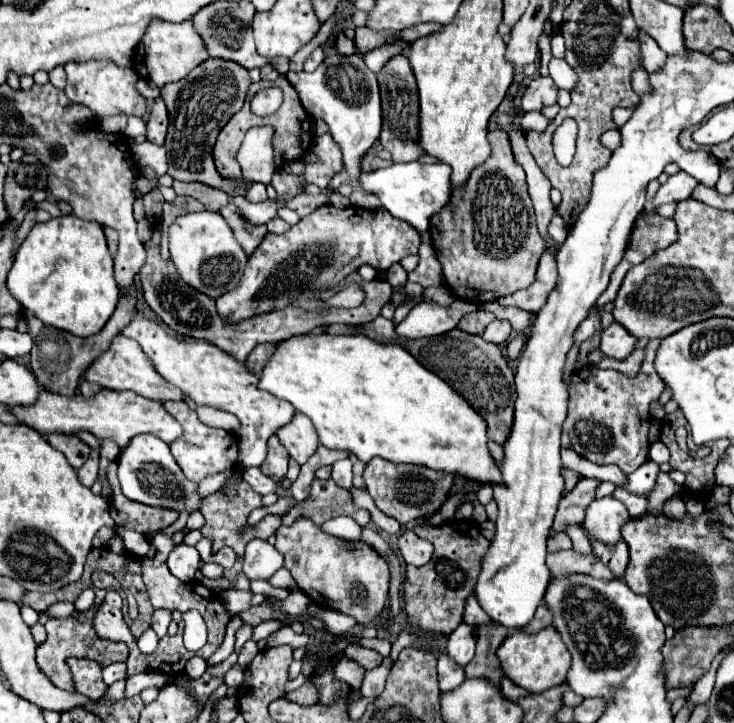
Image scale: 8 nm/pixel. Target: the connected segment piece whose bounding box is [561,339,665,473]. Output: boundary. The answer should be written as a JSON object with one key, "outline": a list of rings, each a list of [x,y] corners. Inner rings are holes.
{"outline":[[[651,339],[647,345],[645,363],[641,367],[641,373],[635,379],[625,377],[619,371],[613,369],[597,369],[593,365],[587,365],[573,373],[571,379],[571,399],[569,399],[569,413],[563,423],[563,435],[561,435],[561,447],[569,447],[579,453],[581,457],[601,463],[615,463],[625,473],[635,471],[639,465],[643,465],[649,457],[649,405],[651,401],[659,399],[659,395],[665,389],[665,383],[661,383],[661,377],[657,377],[653,359],[657,355],[657,347],[661,345],[661,339]]]}

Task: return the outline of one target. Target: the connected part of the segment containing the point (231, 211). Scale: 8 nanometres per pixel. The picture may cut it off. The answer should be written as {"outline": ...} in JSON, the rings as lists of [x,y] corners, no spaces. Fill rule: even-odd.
{"outline":[[[234,204],[221,209],[221,215],[223,215],[229,227],[232,228],[233,233],[237,235],[237,243],[241,243],[245,247],[247,256],[251,257],[253,251],[257,249],[257,243],[261,241],[261,237],[267,235],[267,227],[265,225],[249,225],[245,219],[239,217],[237,207]]]}

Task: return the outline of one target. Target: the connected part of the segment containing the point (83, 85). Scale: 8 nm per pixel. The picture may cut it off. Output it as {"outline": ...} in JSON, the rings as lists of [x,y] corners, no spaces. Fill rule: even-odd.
{"outline":[[[89,61],[89,63],[67,63],[67,87],[65,93],[73,103],[81,103],[89,107],[97,117],[111,117],[111,115],[137,115],[143,117],[147,111],[145,97],[135,89],[137,73],[133,69],[123,69],[111,61]]]}

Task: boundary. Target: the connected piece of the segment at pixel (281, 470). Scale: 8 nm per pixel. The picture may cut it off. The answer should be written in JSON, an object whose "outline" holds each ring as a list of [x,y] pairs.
{"outline":[[[273,435],[269,441],[267,441],[267,459],[265,463],[261,465],[261,471],[267,475],[267,477],[273,477],[273,479],[283,479],[287,475],[287,463],[289,463],[289,453],[285,451],[285,447],[281,445],[281,441]]]}

